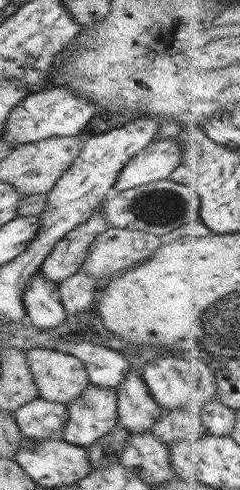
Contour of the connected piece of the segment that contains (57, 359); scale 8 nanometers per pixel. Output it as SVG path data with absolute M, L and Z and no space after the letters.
M48 348L26 350L26 358L41 398L67 405L90 384L87 368L74 355Z

